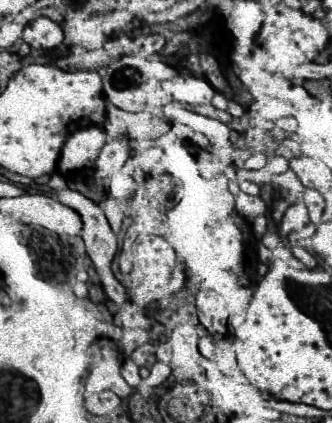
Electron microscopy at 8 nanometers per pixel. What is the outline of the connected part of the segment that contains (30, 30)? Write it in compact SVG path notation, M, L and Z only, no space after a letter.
M38 17L30 25L26 25L22 37L32 49L54 49L64 41L60 25L56 25L48 17Z

